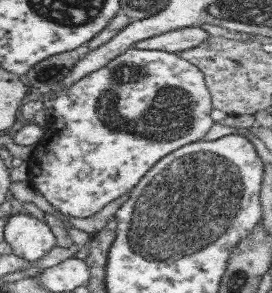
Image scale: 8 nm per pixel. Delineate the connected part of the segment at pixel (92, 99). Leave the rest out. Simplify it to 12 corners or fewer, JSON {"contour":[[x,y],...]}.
{"contour":[[131,47],[54,100],[30,184],[65,216],[214,124],[204,75]]}

